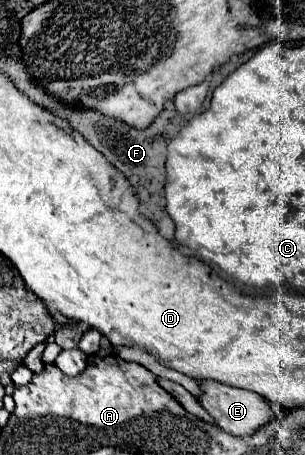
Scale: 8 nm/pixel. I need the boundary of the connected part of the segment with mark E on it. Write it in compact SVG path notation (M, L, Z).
M202 380L200 388L204 390L204 396L198 402L210 412L210 416L216 420L216 424L232 436L252 436L262 426L270 424L276 416L276 412L268 404L268 400L264 400L262 396L256 396L256 392L248 392L248 390L242 390L242 388L232 388L232 386L214 382L214 380Z

